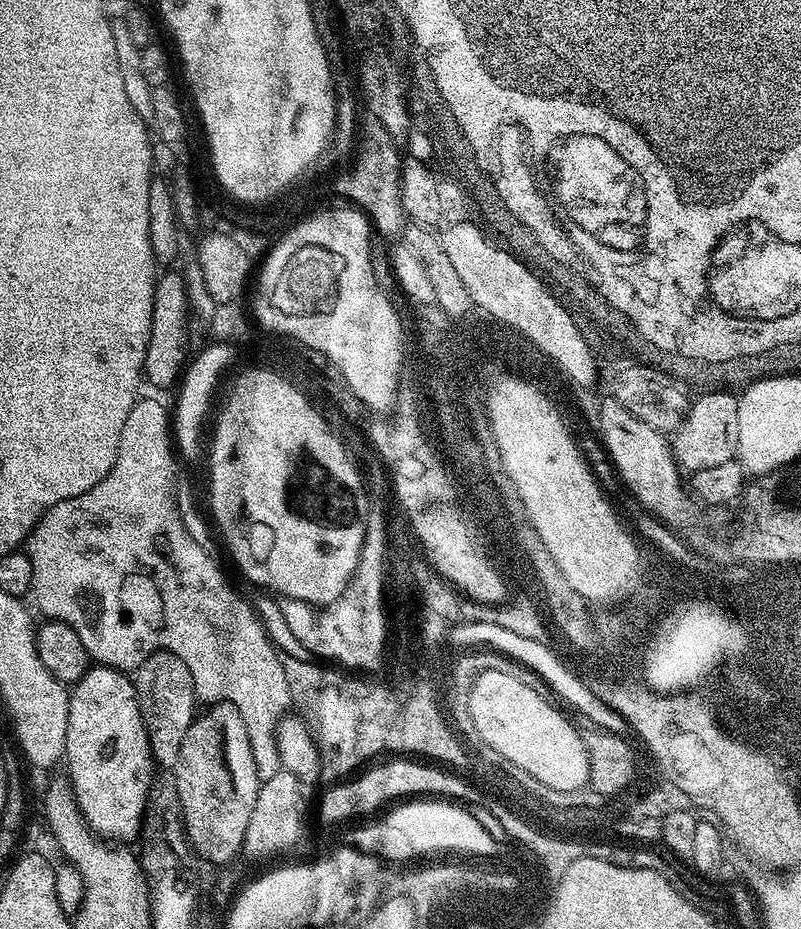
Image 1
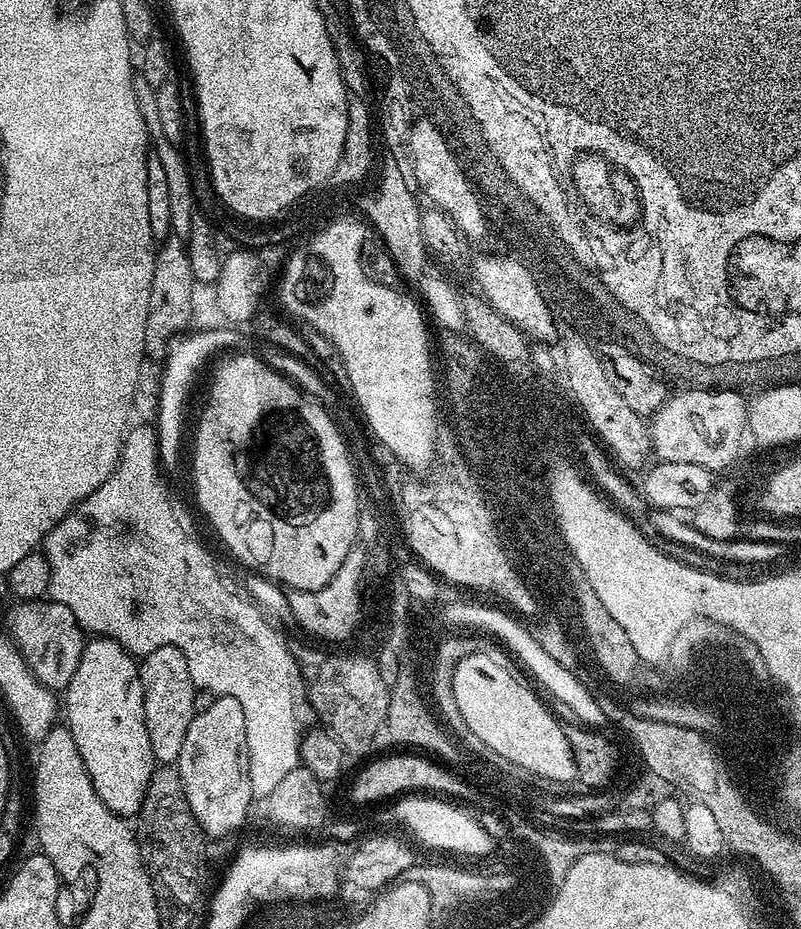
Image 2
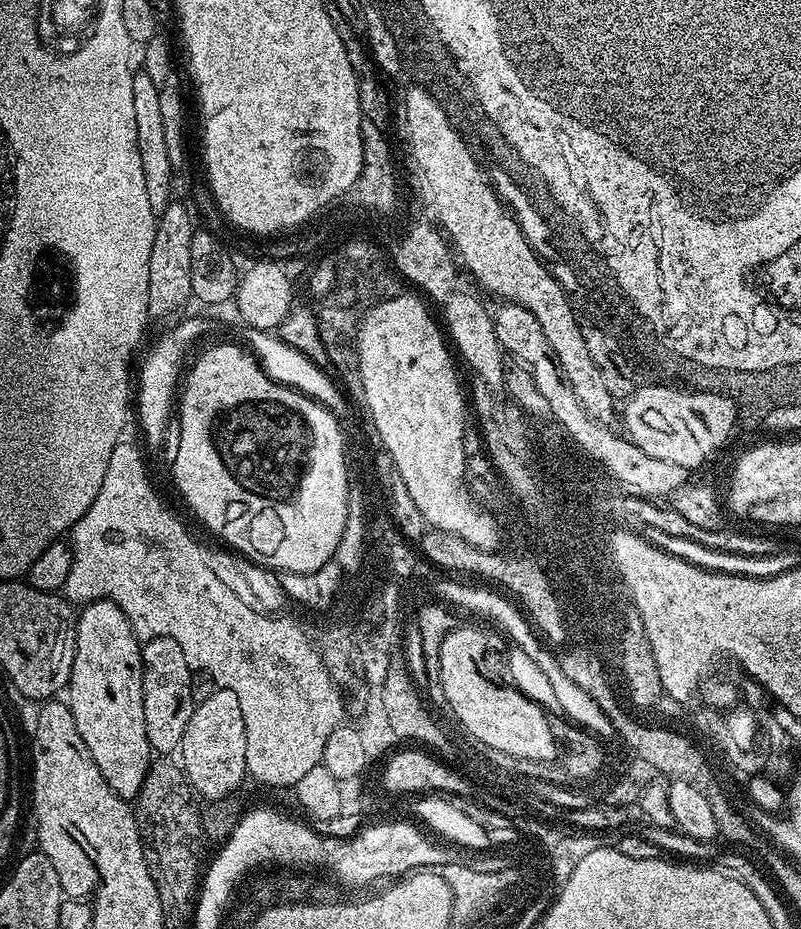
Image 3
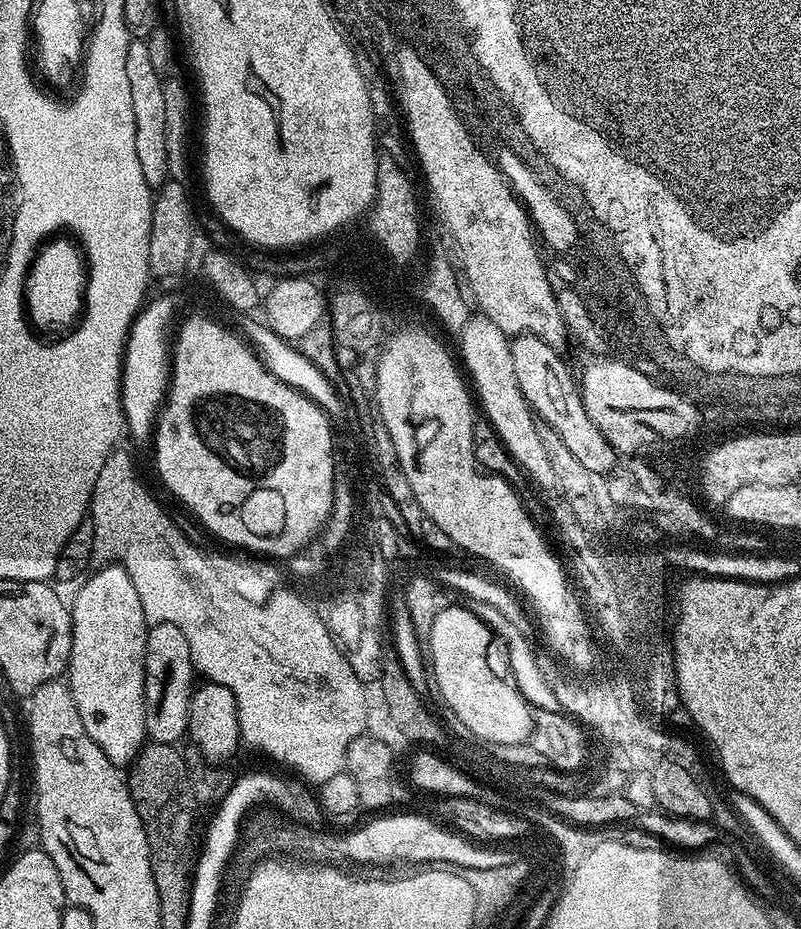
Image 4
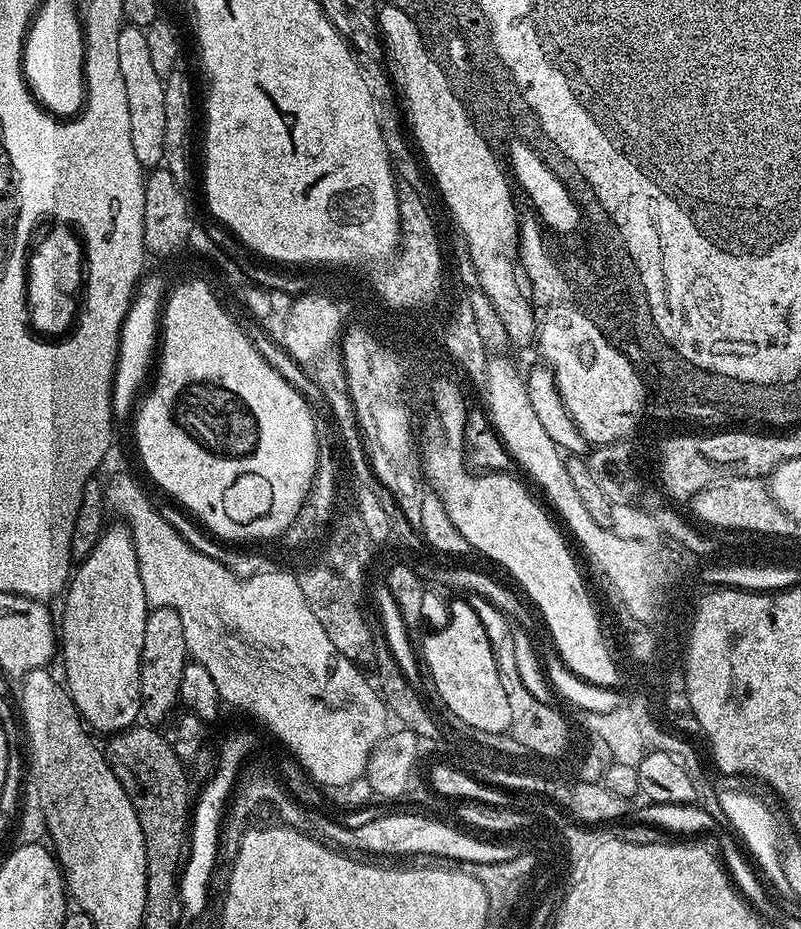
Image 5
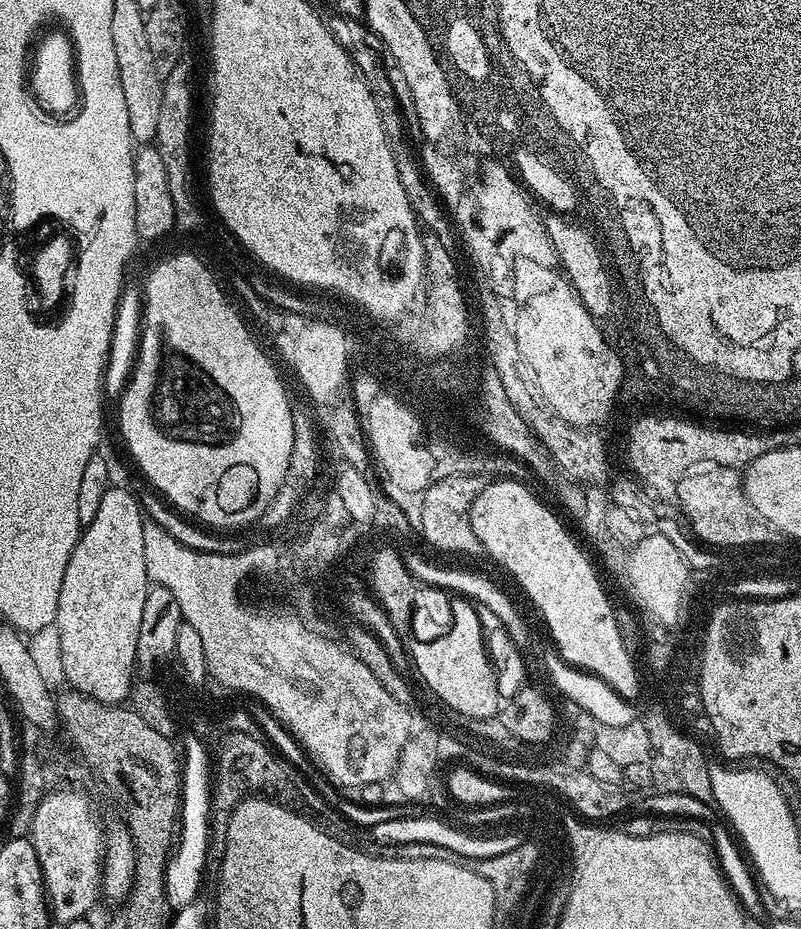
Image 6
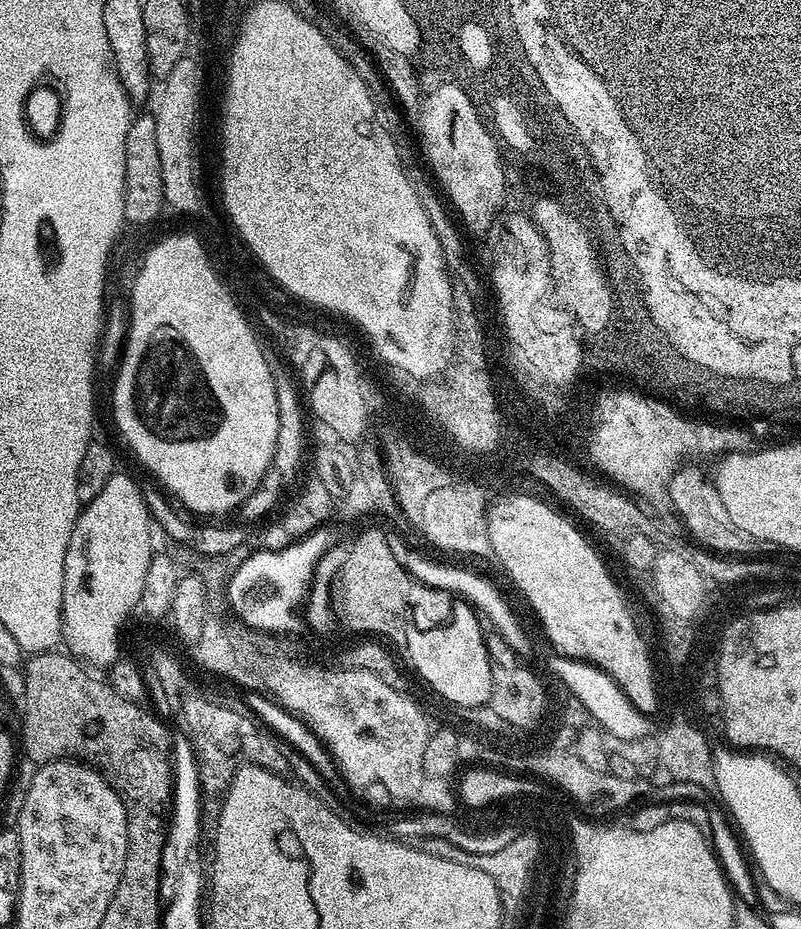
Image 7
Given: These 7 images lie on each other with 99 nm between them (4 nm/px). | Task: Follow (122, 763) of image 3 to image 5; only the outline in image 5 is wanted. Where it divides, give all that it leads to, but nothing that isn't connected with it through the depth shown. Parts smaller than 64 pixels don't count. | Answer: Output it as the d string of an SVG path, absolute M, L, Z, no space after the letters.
M109 527L94 546L94 550L90 551L88 557L79 561L78 567L75 569L74 575L71 577L70 583L66 588L64 600L64 617L58 620L58 636L62 641L62 656L64 652L64 676L66 681L66 689L68 697L74 702L74 706L80 711L80 718L85 725L93 733L112 732L108 734L119 734L135 725L141 719L140 711L140 659L142 658L142 642L146 638L146 618L150 611L146 602L146 590L142 590L142 578L140 577L140 563L138 562L138 554L136 547L132 541L131 531L127 527L120 528Z

